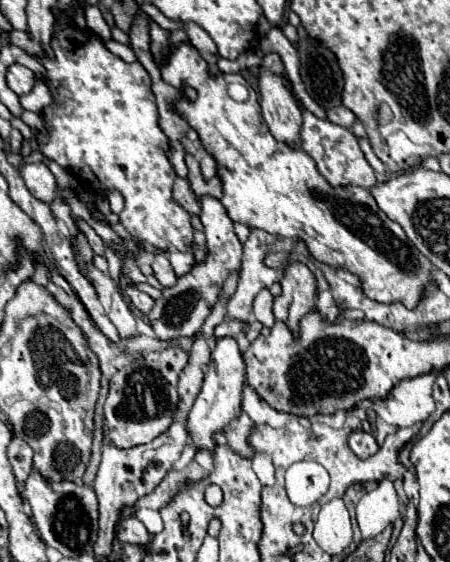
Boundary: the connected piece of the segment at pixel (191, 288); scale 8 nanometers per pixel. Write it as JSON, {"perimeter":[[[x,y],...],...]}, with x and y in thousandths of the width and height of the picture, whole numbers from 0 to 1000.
{"perimeter":[[[447,349],[442,388],[456,402],[464,456],[451,470],[433,470],[420,488],[398,495],[384,512],[367,512],[362,527],[331,555],[340,587],[358,605],[380,605],[389,598],[433,598],[438,584],[447,584],[447,577],[456,573],[456,562],[464,562],[464,548],[473,548],[473,534],[482,534],[482,520],[491,520],[500,491],[509,491],[513,480],[527,480],[536,473],[540,434],[531,431],[518,409],[518,391],[509,388],[496,363],[473,349]]]}

